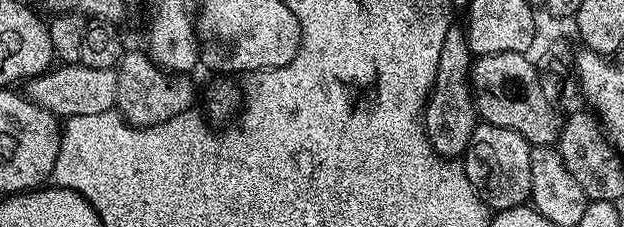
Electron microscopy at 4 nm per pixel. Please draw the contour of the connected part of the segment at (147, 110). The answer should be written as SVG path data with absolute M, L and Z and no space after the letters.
M125 51L116 68L118 94L116 108L129 124L137 128L148 128L151 124L161 124L170 118L189 111L192 104L192 84L184 74L165 72L147 51Z

